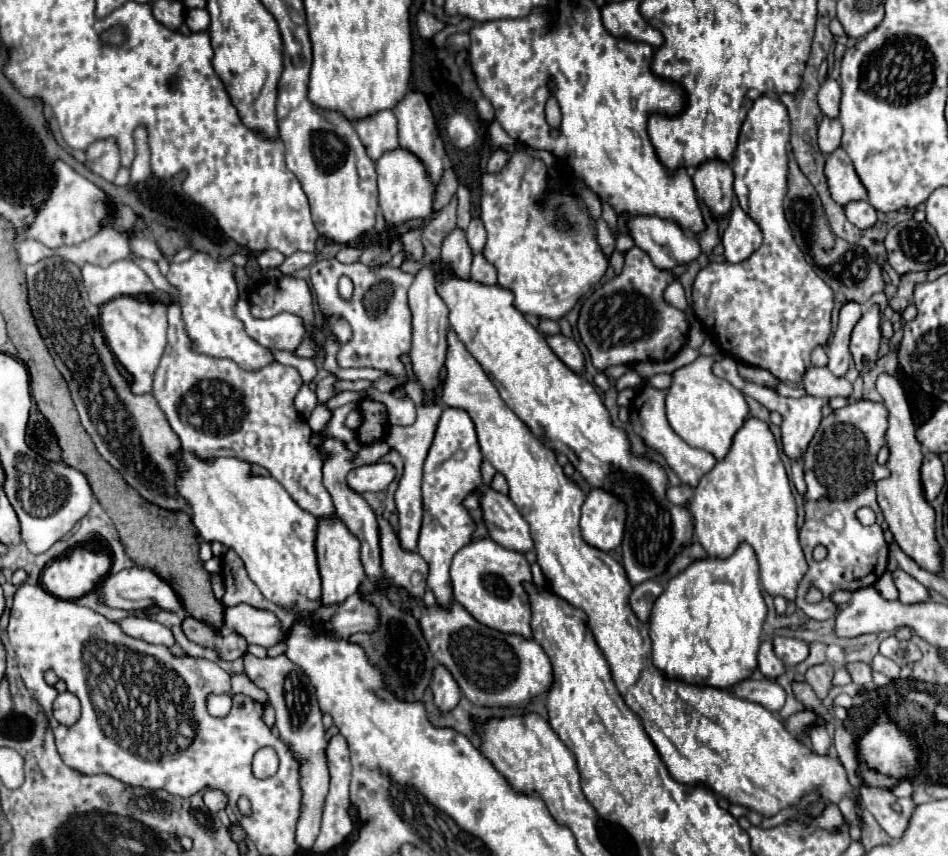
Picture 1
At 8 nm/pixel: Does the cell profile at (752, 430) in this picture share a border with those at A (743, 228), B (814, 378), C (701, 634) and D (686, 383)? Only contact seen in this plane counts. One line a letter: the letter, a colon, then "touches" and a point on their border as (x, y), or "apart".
A: apart
B: apart
C: touches (755, 556)
D: touches (733, 437)

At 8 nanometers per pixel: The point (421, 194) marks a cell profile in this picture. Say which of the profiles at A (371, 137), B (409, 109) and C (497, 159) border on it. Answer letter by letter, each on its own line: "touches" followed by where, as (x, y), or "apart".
A: touches (385, 154)
B: touches (419, 162)
C: apart

